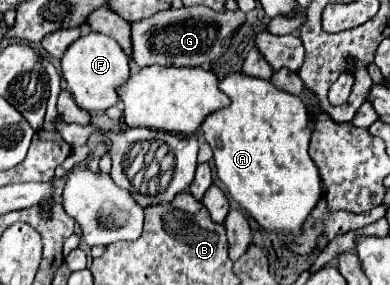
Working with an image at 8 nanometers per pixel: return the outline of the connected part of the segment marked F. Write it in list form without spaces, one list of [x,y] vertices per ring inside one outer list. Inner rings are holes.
[[[93,31],[79,37],[61,59],[61,75],[65,77],[75,103],[85,111],[107,111],[113,107],[119,101],[117,89],[127,83],[129,71],[129,57],[117,41]]]

